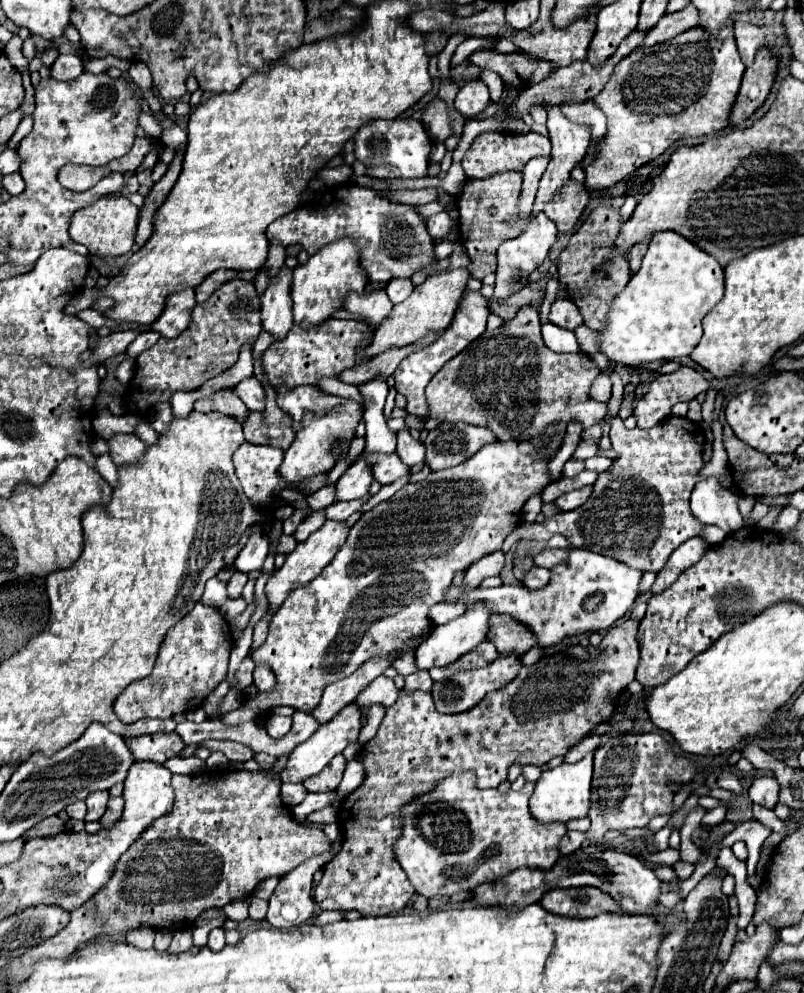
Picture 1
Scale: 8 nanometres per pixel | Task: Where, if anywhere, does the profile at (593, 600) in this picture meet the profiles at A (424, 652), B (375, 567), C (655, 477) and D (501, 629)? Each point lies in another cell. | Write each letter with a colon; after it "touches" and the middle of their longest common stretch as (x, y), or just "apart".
A: touches (465, 609)
B: touches (429, 609)
C: touches (609, 556)
D: touches (521, 622)

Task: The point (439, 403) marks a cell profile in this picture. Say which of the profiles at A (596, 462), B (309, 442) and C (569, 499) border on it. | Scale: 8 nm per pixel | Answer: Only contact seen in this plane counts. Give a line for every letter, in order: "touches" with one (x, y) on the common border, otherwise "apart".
A: apart
B: apart
C: apart

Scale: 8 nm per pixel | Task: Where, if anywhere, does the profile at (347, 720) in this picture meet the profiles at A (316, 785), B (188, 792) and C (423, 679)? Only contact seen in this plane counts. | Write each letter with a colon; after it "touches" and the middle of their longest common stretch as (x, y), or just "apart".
A: touches (323, 769)
B: touches (283, 769)
C: apart

